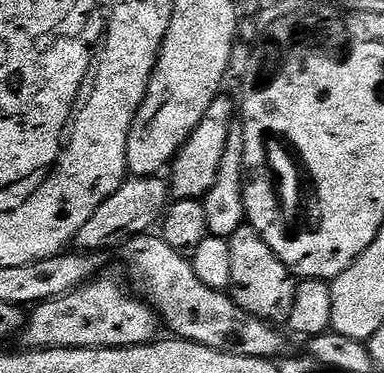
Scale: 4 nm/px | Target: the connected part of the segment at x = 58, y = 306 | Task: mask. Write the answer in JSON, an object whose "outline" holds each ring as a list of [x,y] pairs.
{"outline":[[[96,277],[60,298],[38,303],[26,315],[21,331],[26,345],[40,350],[108,350],[156,341],[155,329],[160,329],[161,322],[155,311],[142,297],[134,298],[117,279],[103,277]]]}

